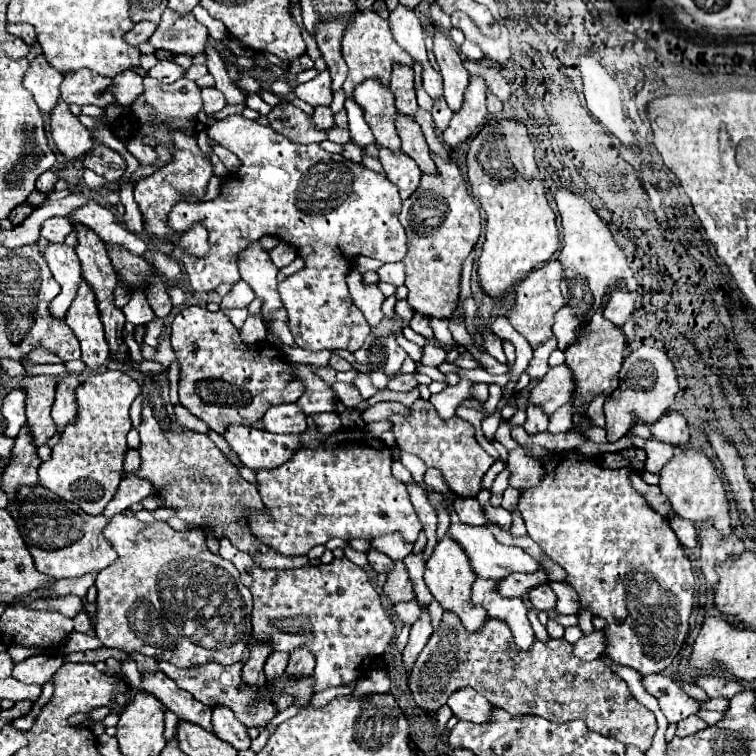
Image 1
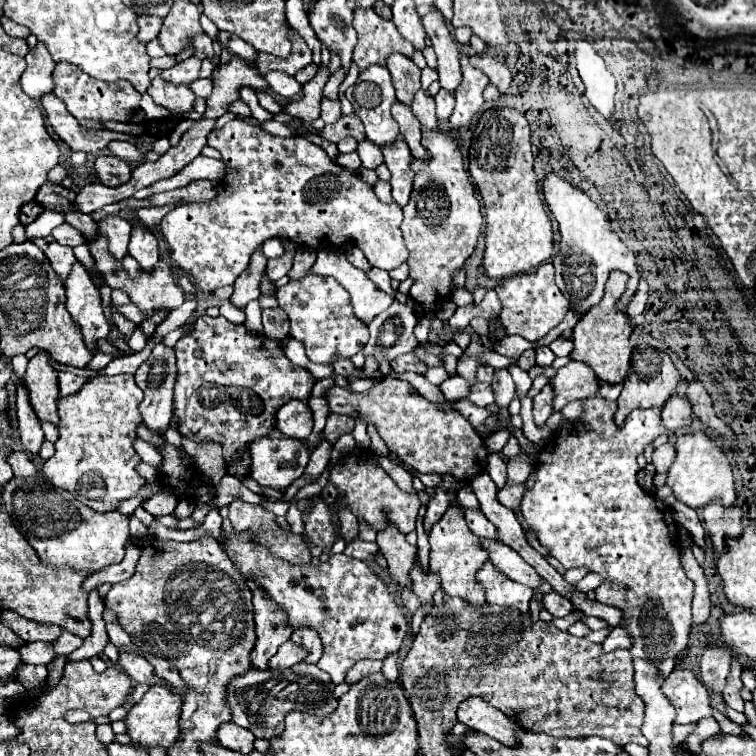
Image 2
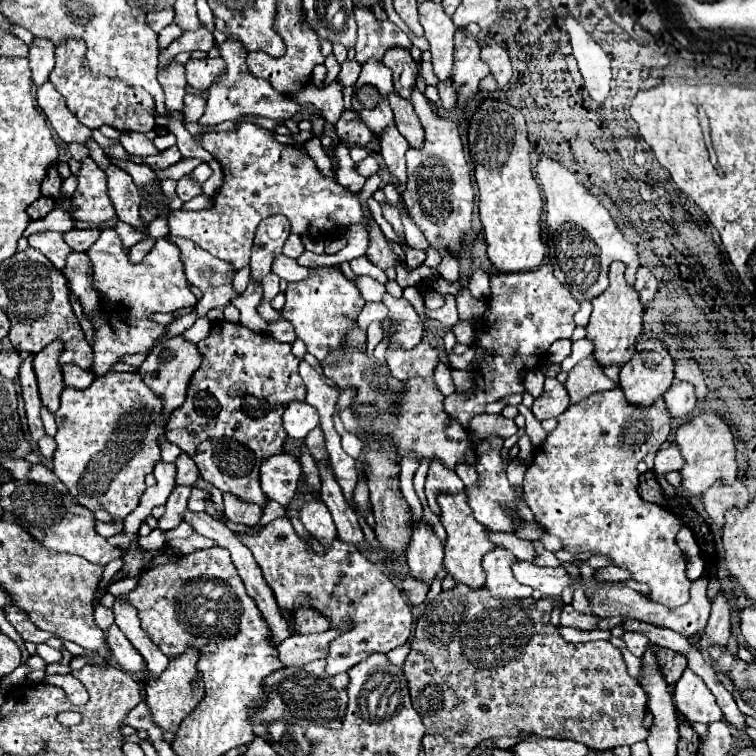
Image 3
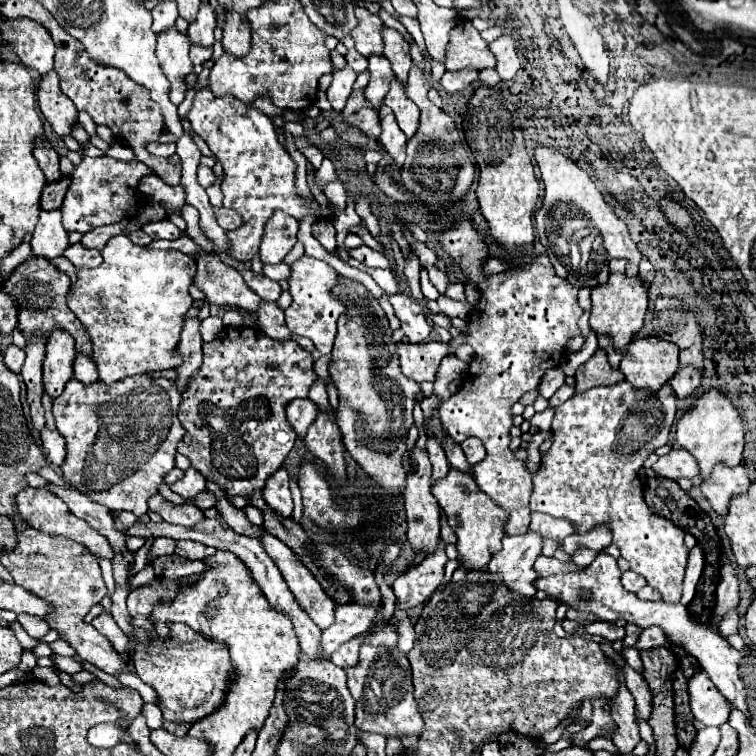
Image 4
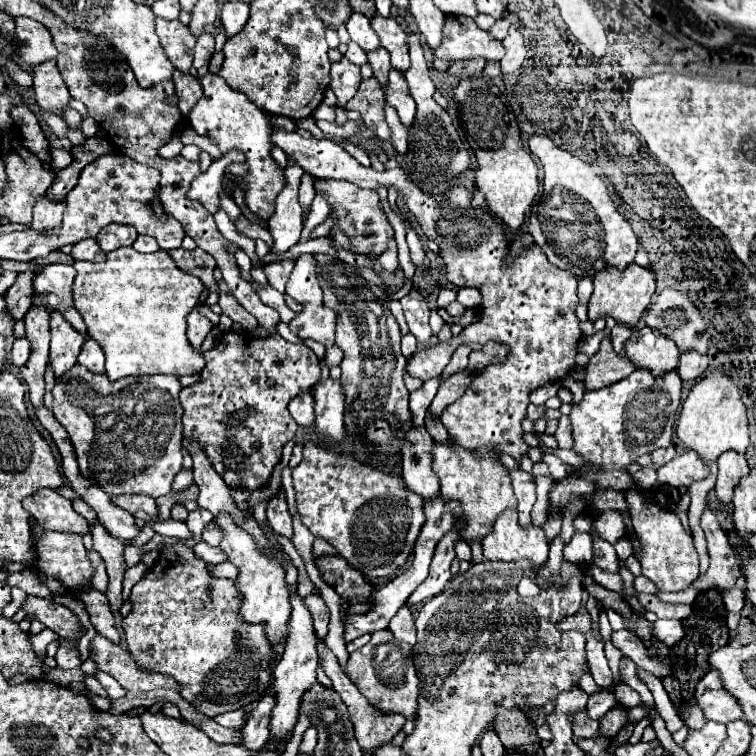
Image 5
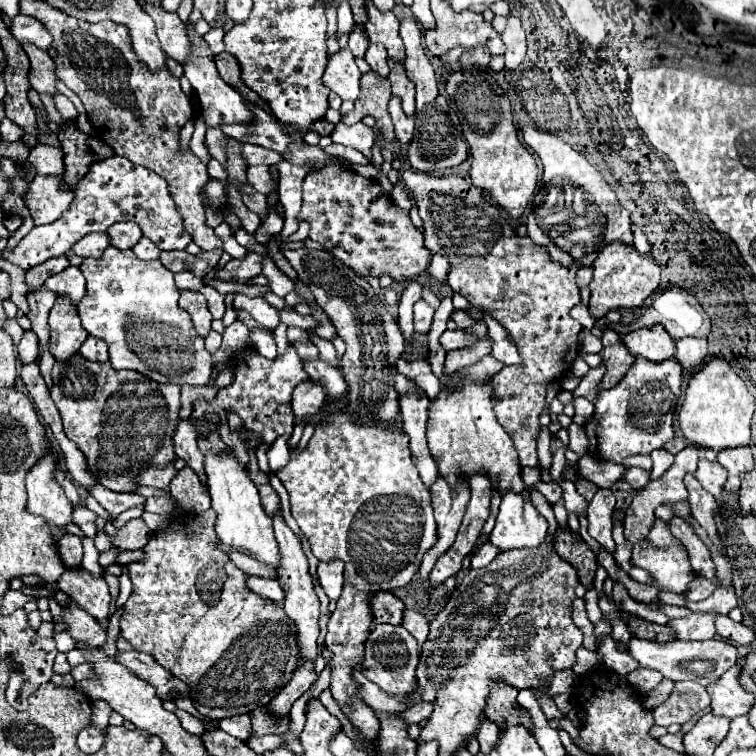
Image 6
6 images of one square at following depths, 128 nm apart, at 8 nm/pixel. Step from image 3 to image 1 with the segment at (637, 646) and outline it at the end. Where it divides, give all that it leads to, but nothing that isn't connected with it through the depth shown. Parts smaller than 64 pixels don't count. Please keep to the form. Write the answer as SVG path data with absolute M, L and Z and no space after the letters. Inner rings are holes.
M592 632L574 644L576 656L582 660L596 660L606 652L606 636L604 632Z

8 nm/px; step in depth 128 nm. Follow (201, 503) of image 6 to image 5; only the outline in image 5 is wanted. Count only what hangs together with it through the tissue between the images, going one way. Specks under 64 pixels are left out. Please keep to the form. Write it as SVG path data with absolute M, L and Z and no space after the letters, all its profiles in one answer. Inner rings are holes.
M182 468L182 470L176 474L176 478L174 478L172 490L174 490L174 492L184 492L184 490L188 490L192 484L194 484L192 470L184 470L184 468Z

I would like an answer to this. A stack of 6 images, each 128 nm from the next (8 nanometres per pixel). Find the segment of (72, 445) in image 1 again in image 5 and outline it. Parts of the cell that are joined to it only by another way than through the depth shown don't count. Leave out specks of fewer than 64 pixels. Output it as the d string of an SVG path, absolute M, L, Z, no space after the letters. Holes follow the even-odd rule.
M76 364L54 386L54 416L70 434L70 440L78 454L78 466L84 476L90 476L90 442L92 442L92 482L100 486L108 496L120 494L148 494L152 498L166 496L172 490L172 480L182 468L182 406L178 392L182 390L176 376L126 376L110 382L106 374L94 374L88 368ZM124 404L132 404L130 416L120 416L112 426L112 410L124 410ZM147 522L144 528L141 530L140 534L138 535L138 537L129 541L128 540L124 541L124 546L125 547L129 545L142 546L146 542L148 542L154 535L155 535L155 532L150 522Z

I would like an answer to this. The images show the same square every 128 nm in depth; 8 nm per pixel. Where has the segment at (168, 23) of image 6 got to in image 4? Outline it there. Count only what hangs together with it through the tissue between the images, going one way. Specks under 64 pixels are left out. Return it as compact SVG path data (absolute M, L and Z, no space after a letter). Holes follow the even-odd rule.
M174 26L158 34L158 46L156 56L160 60L160 66L164 74L168 76L172 88L170 88L170 100L180 104L186 94L186 82L184 76L194 70L192 60L188 58L190 40L186 34L178 32Z

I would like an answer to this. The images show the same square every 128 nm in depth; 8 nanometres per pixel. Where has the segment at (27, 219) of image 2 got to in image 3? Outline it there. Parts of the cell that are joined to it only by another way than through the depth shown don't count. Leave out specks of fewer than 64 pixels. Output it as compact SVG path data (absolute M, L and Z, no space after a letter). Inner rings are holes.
M40 196L40 198L28 208L28 214L32 214L32 220L40 220L40 218L44 218L48 212L52 212L54 206L56 206L54 198L50 198L50 196Z

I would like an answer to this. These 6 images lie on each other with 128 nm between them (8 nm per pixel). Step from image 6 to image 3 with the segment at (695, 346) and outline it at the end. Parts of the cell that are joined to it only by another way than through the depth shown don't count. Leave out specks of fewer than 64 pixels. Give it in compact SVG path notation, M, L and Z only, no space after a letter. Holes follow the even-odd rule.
M676 380L668 388L668 392L664 394L664 400L666 400L668 410L674 418L690 414L698 402L696 394L694 394L694 386L690 382L680 382L680 380Z

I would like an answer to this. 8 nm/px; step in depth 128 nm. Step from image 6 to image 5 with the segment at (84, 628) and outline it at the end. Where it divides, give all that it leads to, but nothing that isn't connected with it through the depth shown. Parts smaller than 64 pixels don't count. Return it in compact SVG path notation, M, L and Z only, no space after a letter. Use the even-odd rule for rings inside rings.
M28 596L28 600L24 602L24 608L28 610L28 614L36 616L42 624L46 624L46 628L54 630L60 638L82 636L84 626L80 624L78 616L66 606L60 606L52 600L46 600L46 598Z

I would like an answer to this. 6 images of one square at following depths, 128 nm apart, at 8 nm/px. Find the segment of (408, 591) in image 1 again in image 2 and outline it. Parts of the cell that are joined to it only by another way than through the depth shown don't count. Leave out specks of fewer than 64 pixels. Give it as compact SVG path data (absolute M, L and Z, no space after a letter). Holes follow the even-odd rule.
M388 524L384 530L378 532L378 538L376 538L376 544L380 546L384 558L388 560L388 570L390 570L390 576L404 588L410 588L410 580L408 580L408 570L412 568L414 564L414 558L416 558L416 552L418 548L416 546L410 546L406 542L406 536L402 532L398 532L396 526Z

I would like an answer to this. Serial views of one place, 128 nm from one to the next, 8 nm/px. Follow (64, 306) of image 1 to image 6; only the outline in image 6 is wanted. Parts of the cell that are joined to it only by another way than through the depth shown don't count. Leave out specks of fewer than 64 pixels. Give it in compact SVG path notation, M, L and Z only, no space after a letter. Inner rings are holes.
M62 174L56 176L36 176L28 186L26 204L30 208L30 216L36 226L50 224L68 210L74 200L74 190L64 184Z

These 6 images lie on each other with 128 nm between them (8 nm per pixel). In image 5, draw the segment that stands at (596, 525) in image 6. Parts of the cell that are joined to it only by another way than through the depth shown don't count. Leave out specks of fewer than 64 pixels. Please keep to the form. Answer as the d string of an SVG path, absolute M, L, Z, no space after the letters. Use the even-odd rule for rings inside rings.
M590 530L590 536L596 538L596 566L608 572L618 572L618 556L614 546L600 538L594 530Z

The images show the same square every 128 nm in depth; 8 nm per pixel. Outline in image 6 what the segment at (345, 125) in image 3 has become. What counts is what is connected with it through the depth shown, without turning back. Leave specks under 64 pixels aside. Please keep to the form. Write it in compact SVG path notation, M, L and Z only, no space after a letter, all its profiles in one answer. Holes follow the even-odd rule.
M366 72L360 78L360 96L354 104L354 110L342 116L342 124L356 124L364 116L372 116L376 126L386 140L394 140L394 128L388 114L388 100L390 100L390 80L378 76L376 72Z

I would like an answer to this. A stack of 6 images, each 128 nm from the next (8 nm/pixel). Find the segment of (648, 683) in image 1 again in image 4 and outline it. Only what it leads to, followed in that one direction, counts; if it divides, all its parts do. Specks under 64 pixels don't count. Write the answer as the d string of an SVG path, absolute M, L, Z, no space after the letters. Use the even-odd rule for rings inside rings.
M706 672L692 676L692 682L688 682L688 694L696 720L706 726L722 726L724 722L728 722L732 708L728 700L716 690Z

